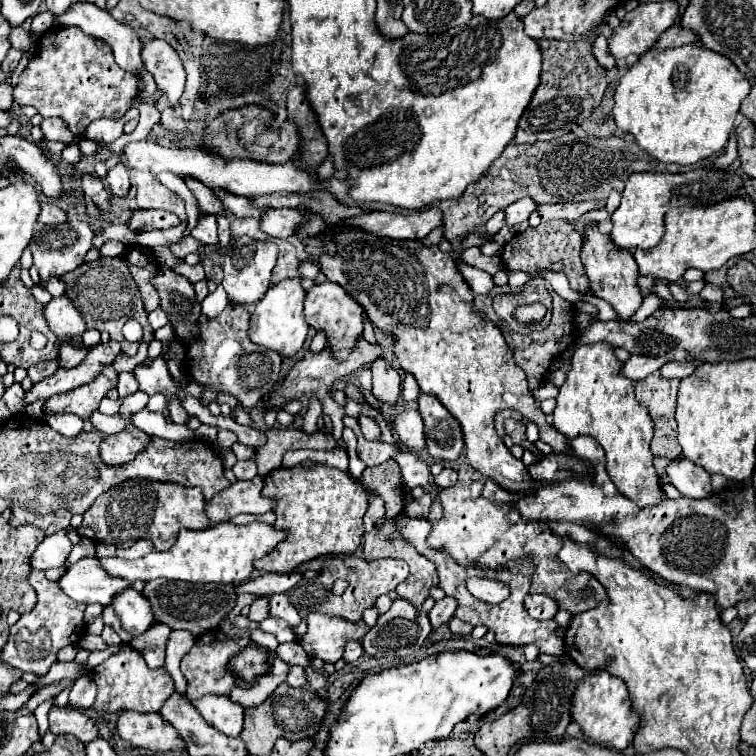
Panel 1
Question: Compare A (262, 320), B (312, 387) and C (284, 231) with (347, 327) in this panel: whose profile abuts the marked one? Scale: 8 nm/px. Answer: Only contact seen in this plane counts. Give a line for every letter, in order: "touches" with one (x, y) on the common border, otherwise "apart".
A: touches (303, 310)
B: touches (349, 354)
C: apart

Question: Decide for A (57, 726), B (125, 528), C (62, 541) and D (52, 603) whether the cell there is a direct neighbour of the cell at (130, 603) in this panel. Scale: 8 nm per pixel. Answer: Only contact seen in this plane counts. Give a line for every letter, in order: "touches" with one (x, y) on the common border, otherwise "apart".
A: apart
B: apart
C: apart
D: apart

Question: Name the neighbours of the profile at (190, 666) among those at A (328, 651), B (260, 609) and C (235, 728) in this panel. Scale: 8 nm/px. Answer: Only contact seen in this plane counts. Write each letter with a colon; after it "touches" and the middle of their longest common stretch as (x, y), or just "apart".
A: apart
B: apart
C: touches (208, 694)

